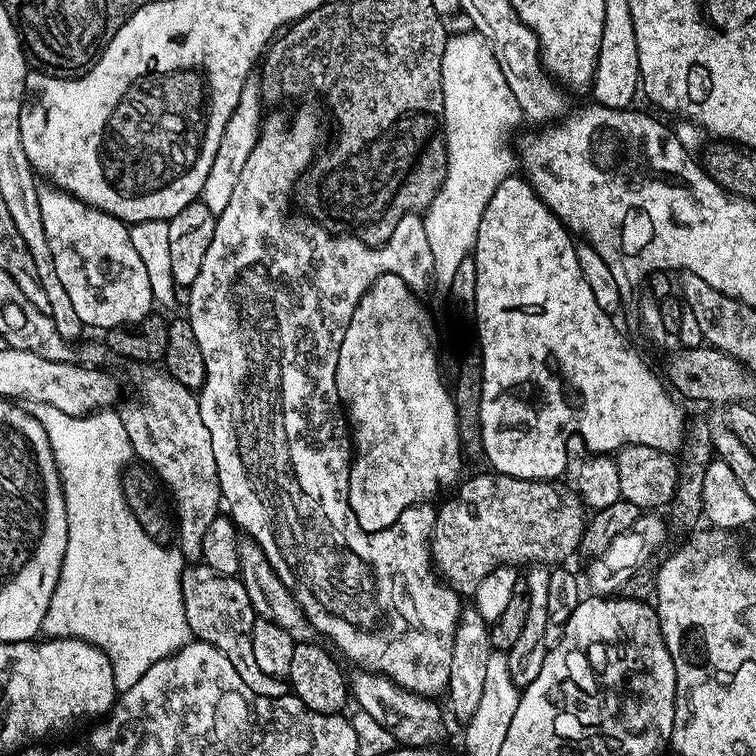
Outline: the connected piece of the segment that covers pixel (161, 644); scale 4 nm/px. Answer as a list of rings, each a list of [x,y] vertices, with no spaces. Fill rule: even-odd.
[[[46,402],[33,403],[30,411],[50,438],[50,450],[64,491],[68,523],[66,554],[46,610],[43,635],[58,640],[85,640],[87,644],[101,648],[106,658],[110,658],[117,689],[129,688],[150,670],[150,666],[165,660],[193,639],[180,593],[177,553],[173,549],[172,553],[167,543],[146,534],[126,502],[124,473],[133,463],[134,453],[119,411],[99,410],[91,415],[71,416]]]

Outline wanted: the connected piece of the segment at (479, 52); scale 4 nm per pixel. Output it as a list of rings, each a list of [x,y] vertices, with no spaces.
[[[475,30],[467,31],[457,36],[449,35],[442,54],[442,131],[448,165],[438,194],[434,194],[422,216],[426,242],[430,242],[430,258],[434,258],[434,292],[441,298],[447,297],[450,282],[454,282],[454,273],[458,271],[458,262],[467,257],[466,250],[474,250],[476,247],[480,219],[490,198],[494,198],[494,190],[498,190],[505,178],[513,175],[518,168],[518,152],[515,147],[512,149],[512,135],[516,127],[522,124],[518,98],[514,98],[510,86],[506,86],[502,66],[498,66],[498,58],[494,58],[494,50],[490,50],[486,38],[482,38],[482,34]]]

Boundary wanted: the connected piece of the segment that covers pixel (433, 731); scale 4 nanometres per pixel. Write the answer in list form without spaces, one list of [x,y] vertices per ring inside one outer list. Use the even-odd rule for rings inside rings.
[[[356,670],[353,673],[350,676],[350,696],[356,704],[355,707],[361,712],[370,714],[370,718],[374,718],[374,722],[378,722],[378,726],[390,730],[390,734],[397,742],[414,748],[435,747],[444,742],[442,740],[448,734],[448,728],[442,718],[444,712],[442,708],[440,710],[434,704],[436,702],[433,699],[420,696],[417,692],[408,692],[404,688],[399,688],[395,682],[381,676],[379,672]]]

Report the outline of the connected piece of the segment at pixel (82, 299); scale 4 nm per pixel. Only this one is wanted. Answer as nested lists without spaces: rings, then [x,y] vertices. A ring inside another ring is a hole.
[[[52,186],[40,192],[40,202],[42,210],[43,229],[46,230],[46,242],[50,244],[50,254],[54,258],[54,270],[58,272],[58,279],[62,282],[63,289],[66,290],[67,297],[70,298],[70,304],[74,306],[74,311],[84,326],[89,329],[101,328],[107,330],[116,328],[119,324],[136,324],[142,318],[150,315],[154,308],[152,299],[152,291],[150,290],[150,278],[146,278],[146,266],[142,262],[142,258],[138,258],[138,250],[134,250],[134,242],[130,242],[130,234],[128,233],[129,225],[124,221],[114,218],[110,214],[106,214],[97,208],[91,208],[86,202],[76,200],[69,192],[61,192],[59,188]]]

